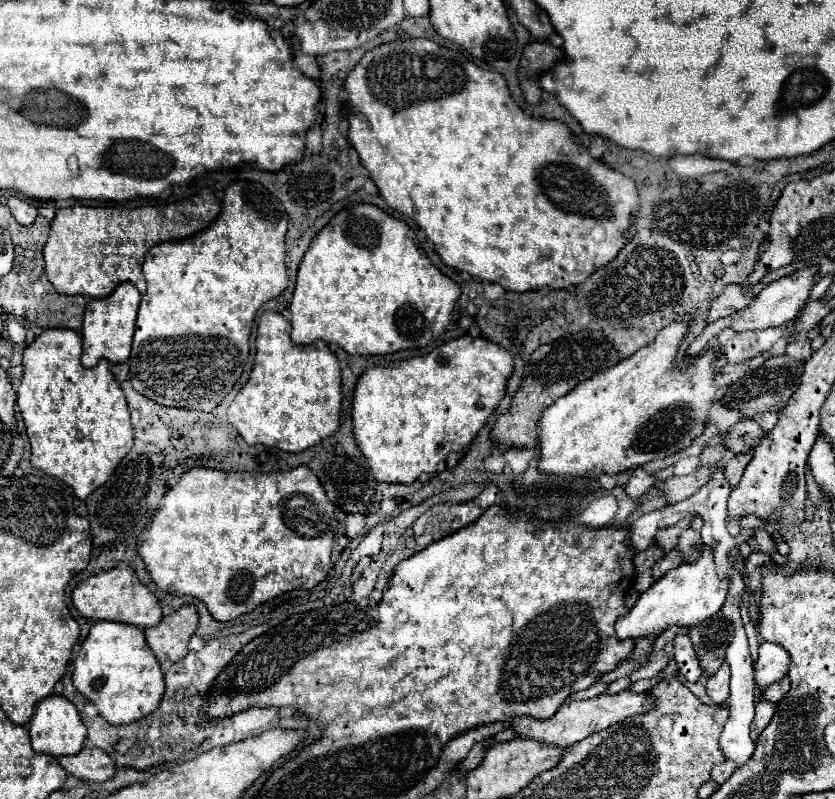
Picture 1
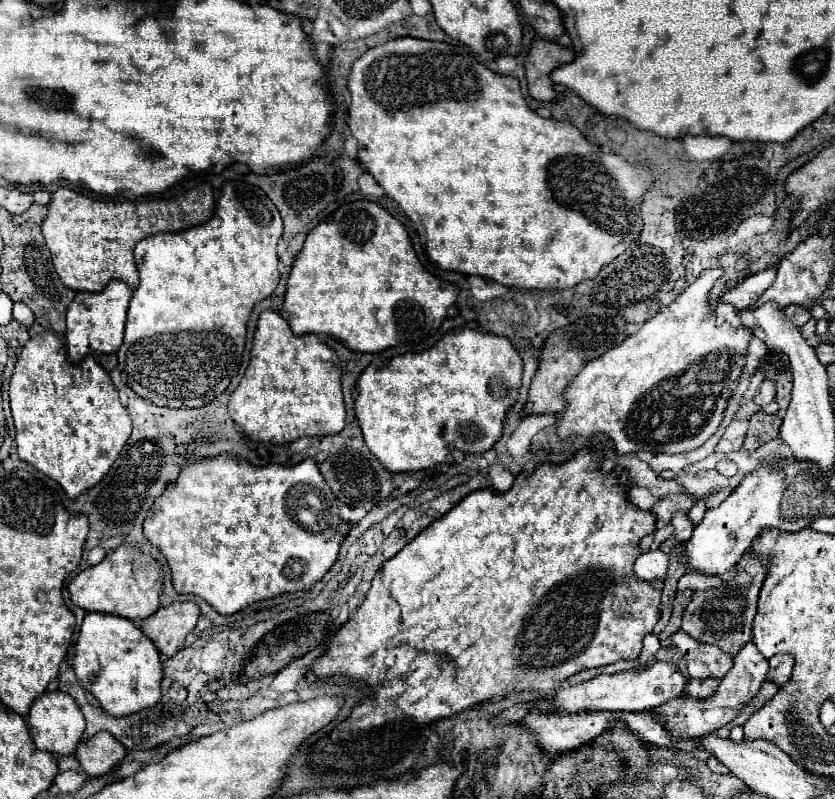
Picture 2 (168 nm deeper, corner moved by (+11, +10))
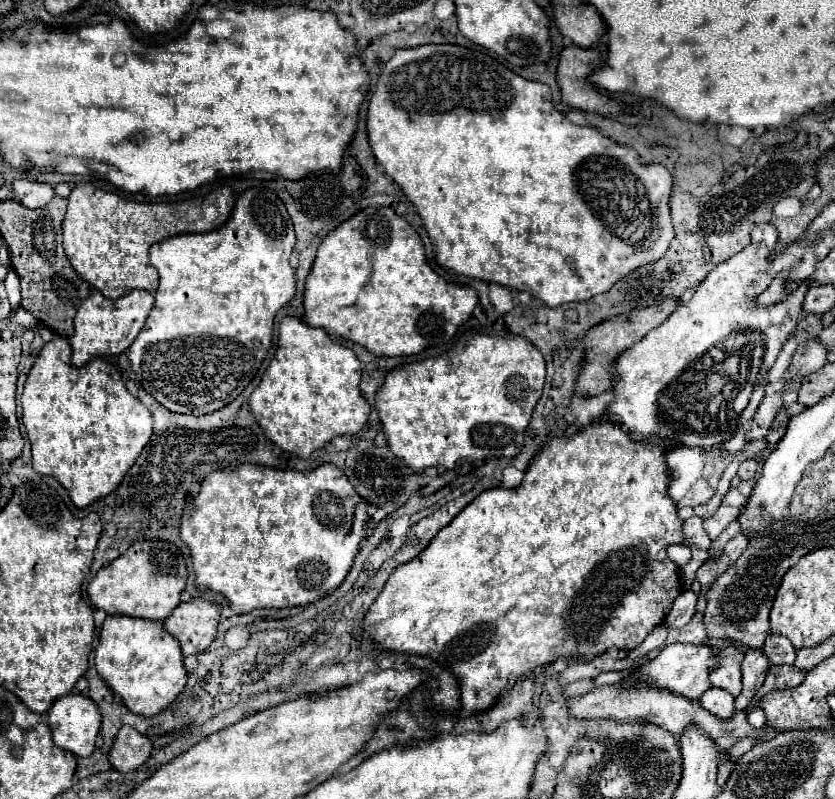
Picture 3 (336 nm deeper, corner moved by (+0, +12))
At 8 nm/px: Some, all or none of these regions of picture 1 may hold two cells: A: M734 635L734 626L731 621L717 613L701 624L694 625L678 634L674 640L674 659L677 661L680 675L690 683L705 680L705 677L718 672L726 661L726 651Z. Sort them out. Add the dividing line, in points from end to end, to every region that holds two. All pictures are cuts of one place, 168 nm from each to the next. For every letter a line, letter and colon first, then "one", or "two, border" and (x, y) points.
A: two, border (686, 631), (696, 658), (706, 676)

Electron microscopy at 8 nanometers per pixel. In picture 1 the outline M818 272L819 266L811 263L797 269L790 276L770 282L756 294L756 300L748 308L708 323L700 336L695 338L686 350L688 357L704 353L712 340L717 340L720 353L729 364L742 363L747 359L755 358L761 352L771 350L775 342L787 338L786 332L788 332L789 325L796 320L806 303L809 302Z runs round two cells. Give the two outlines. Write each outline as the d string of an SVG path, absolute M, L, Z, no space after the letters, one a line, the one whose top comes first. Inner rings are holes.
M811 263L808 266L803 266L801 269L797 269L793 274L790 274L790 276L785 276L777 281L770 282L770 284L756 294L756 300L753 301L753 304L748 308L708 323L700 336L695 338L694 342L692 342L688 350L686 350L688 357L694 357L699 353L704 353L709 342L717 340L719 334L725 330L725 328L732 328L736 331L752 331L791 325L791 322L796 320L806 306L806 303L809 302L811 289L813 289L816 283L818 272L819 266Z
M788 325L764 330L736 331L725 328L718 336L717 342L722 357L729 364L742 363L755 358L761 352L769 351L775 342L787 338Z

